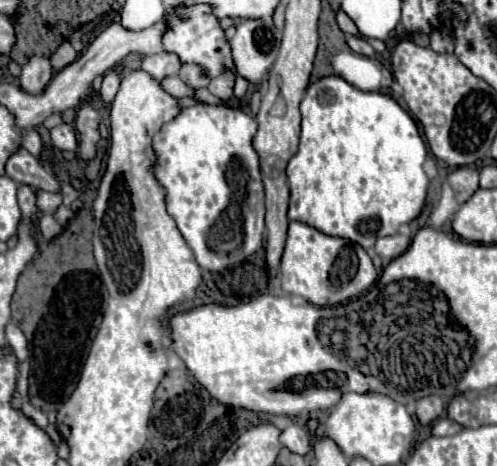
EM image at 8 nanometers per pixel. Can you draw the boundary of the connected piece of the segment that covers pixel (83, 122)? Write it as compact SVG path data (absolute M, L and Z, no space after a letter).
M90 101L78 109L78 115L76 115L76 129L80 133L78 155L84 161L90 161L96 157L96 143L100 141L100 131L98 131L100 123L102 123L102 115Z

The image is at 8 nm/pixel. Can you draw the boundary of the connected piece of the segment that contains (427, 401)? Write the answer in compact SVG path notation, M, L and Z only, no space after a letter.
M438 395L422 397L416 405L416 417L422 425L430 425L434 419L438 419L444 413L444 403Z

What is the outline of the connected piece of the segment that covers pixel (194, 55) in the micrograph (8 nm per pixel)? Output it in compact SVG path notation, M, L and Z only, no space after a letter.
M194 5L180 9L170 19L170 31L164 35L164 47L170 53L176 53L182 63L200 63L210 77L216 77L224 71L224 67L232 67L230 45L224 39L224 31L220 29L218 19L212 15L208 5Z

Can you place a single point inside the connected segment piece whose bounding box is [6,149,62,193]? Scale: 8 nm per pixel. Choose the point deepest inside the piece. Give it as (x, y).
(23, 168)

